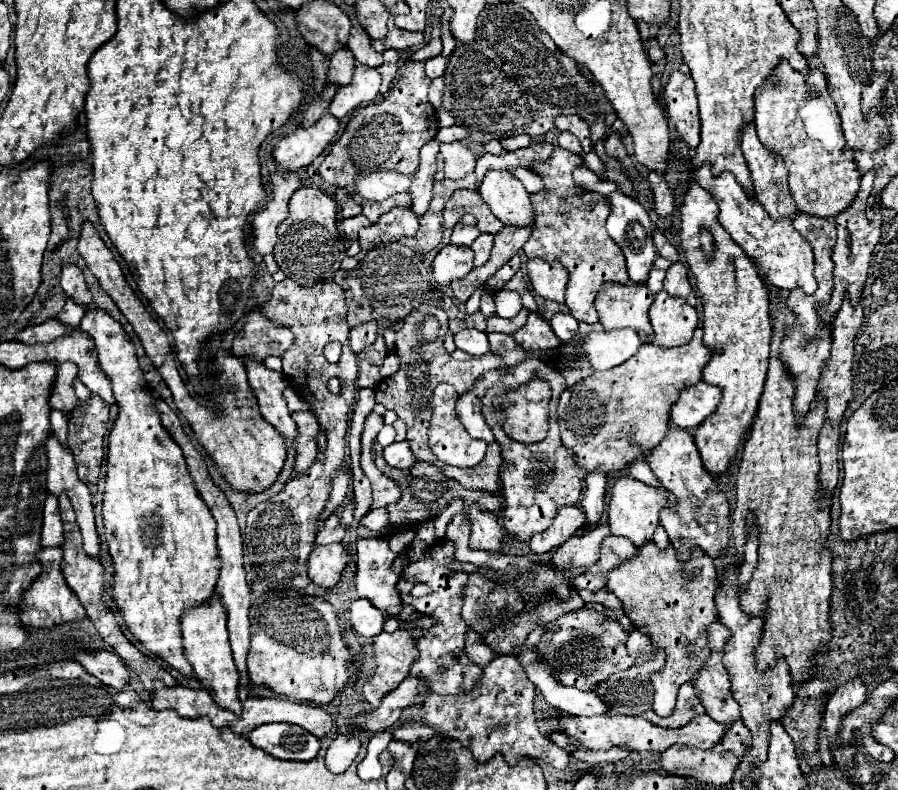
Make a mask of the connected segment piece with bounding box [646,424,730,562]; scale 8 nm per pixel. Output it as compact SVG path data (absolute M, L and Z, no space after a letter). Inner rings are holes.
M670 424L666 438L646 454L646 462L650 464L652 472L658 476L662 486L678 498L678 508L666 508L660 512L660 524L664 526L672 546L676 548L678 560L688 562L690 552L694 552L694 548L700 548L710 558L722 556L730 546L730 504L726 496L716 488L712 476L704 470L690 432L678 428L676 424Z

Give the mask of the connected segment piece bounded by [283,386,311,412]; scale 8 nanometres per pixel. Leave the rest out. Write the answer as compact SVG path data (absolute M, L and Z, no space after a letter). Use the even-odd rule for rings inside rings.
M288 386L284 390L283 395L286 399L287 406L291 412L300 410L303 411L303 409L311 411L310 404L308 404L306 400L302 400L302 398L300 398L300 396L296 394L296 390L294 390L294 388L292 388L291 386Z

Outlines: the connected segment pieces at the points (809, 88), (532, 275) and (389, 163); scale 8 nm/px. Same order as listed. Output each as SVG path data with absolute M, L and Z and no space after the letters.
M788 62L780 64L768 78L764 88L756 92L756 118L760 142L782 156L788 168L788 190L802 214L818 218L836 218L846 212L860 186L860 174L852 152L844 152L842 120L836 104L828 92L826 76L812 68L806 76L790 68Z
M540 258L528 260L528 278L538 296L564 304L568 272L560 262L544 262Z
M398 148L390 160L382 160L384 170L396 170L402 174L414 174L418 168L418 152L420 148Z

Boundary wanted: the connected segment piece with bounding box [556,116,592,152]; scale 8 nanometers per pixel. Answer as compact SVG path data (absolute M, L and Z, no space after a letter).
M560 116L560 118L556 120L556 128L558 128L558 130L568 130L568 132L572 132L572 134L580 140L584 152L592 152L590 128L588 128L588 124L586 124L582 118L578 118L578 116Z

